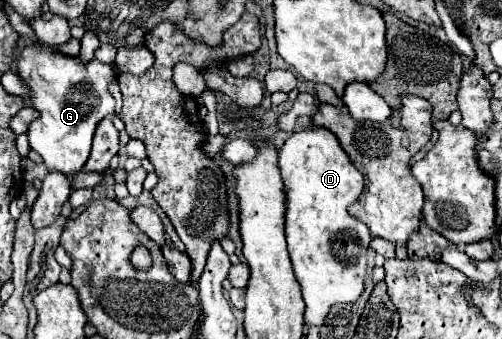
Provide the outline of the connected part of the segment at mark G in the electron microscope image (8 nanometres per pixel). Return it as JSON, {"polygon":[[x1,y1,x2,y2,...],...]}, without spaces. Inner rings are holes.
{"polygon":[[36,44,26,46,20,54,18,74,30,86,32,106,40,112,40,118,28,128,30,148,42,156,50,172,62,172,72,180,90,156,96,124,114,112,114,98,108,94,108,84,114,80,112,64,100,60,82,64,80,58,48,52,46,44]]}

